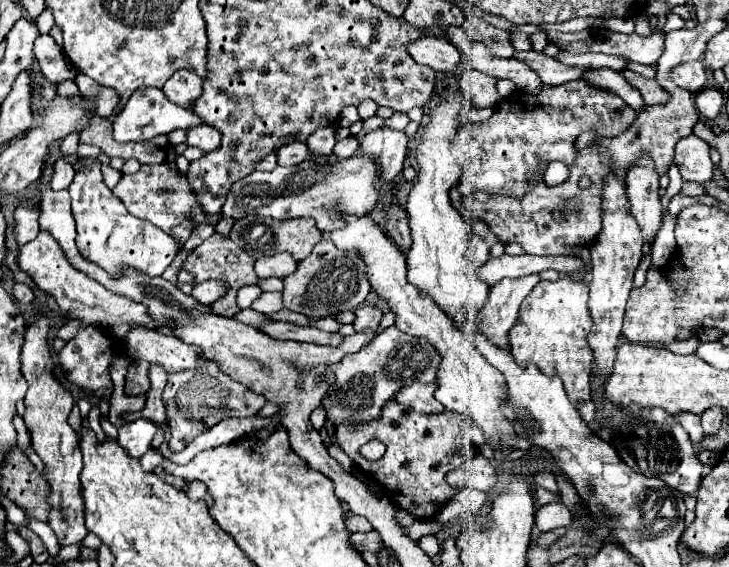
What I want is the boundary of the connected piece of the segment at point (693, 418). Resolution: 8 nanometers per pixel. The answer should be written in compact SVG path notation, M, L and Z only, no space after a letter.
M681 413L677 419L679 419L679 423L689 431L693 443L699 443L699 441L703 439L703 429L701 429L701 417L699 417L699 415Z

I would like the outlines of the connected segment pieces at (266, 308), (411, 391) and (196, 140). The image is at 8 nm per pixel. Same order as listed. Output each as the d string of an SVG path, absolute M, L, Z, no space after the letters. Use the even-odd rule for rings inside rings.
M261 293L261 295L253 301L253 305L251 305L251 309L259 311L259 313L265 313L265 315L275 313L275 311L279 311L281 307L283 307L283 305L281 305L281 295L277 295L277 293Z
M413 383L413 385L409 385L409 387L403 387L403 389L397 393L395 401L401 403L401 405L411 407L411 409L423 413L423 415L435 415L435 413L439 415L439 413L445 411L445 407L433 397L435 389L437 389L435 383L427 383L427 385L423 385L423 383Z
M201 125L201 127L193 127L191 131L187 131L187 145L195 145L203 151L215 151L219 143L221 143L221 135L211 125Z

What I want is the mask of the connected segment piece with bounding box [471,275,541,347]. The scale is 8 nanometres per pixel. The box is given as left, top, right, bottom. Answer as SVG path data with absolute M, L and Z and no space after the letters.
M529 275L521 279L503 279L493 285L485 307L471 327L479 327L479 331L483 331L497 347L507 347L507 333L517 323L519 307L539 281L539 275Z

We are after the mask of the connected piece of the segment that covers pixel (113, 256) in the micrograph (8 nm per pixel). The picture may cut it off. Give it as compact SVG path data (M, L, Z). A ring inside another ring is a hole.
M85 159L83 165L85 169L75 173L73 183L69 185L73 217L77 223L75 243L83 259L99 265L111 277L121 277L123 269L127 267L149 277L161 275L179 253L177 241L159 227L155 227L153 223L141 221L125 209L125 205L103 183L99 161Z

